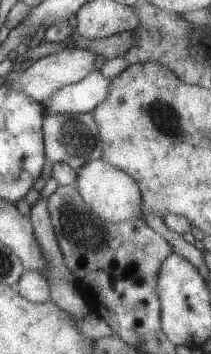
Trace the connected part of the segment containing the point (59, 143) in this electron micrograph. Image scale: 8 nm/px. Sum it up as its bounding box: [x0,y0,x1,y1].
[43,111,103,170]

